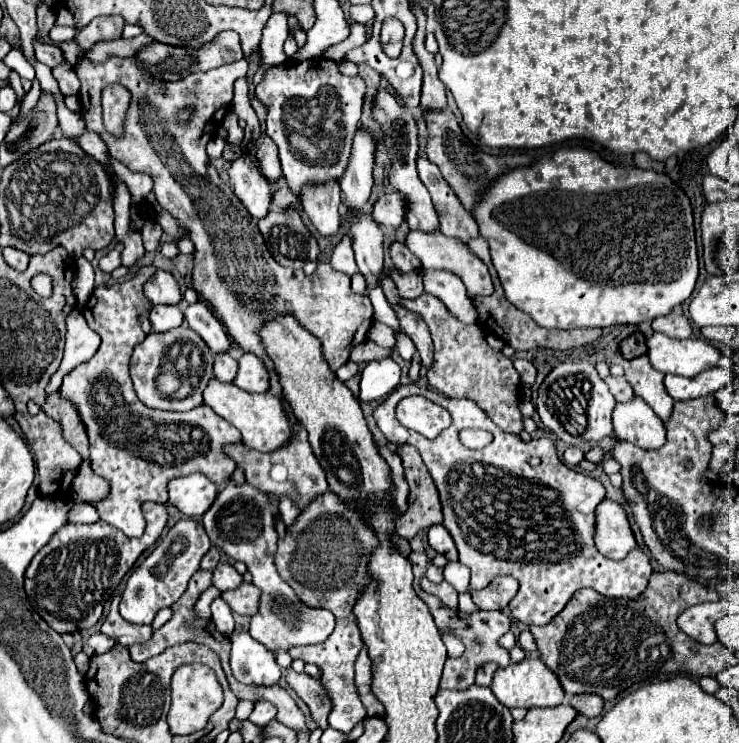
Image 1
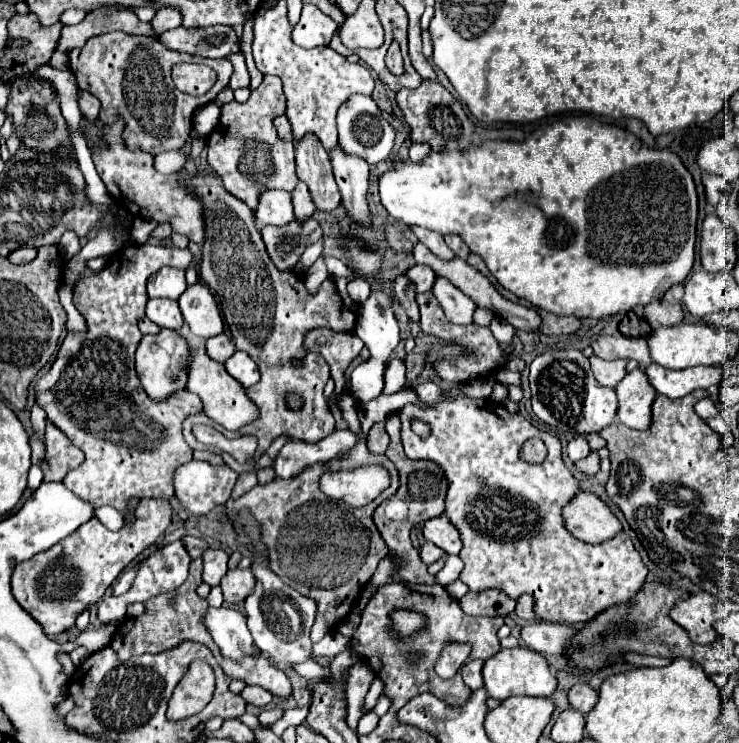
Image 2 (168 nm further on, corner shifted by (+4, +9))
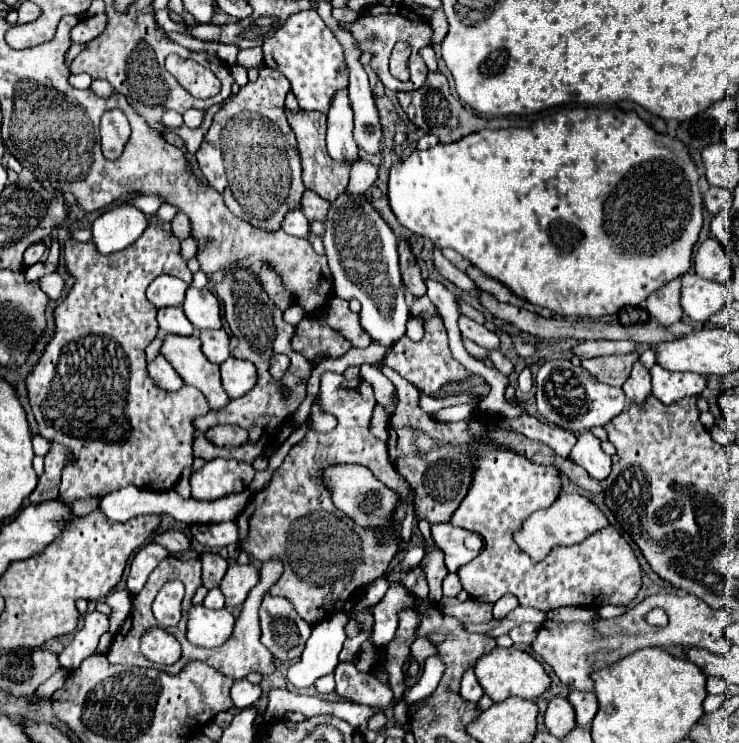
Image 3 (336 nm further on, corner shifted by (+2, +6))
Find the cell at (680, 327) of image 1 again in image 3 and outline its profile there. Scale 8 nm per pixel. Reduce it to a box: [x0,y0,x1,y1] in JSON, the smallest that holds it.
[645,279,683,327]

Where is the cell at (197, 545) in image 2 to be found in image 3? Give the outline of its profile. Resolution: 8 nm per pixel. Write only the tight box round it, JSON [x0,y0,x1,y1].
[155,531,191,555]

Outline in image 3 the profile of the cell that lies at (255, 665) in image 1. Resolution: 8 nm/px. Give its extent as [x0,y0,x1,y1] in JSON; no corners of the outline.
[187,605,235,647]

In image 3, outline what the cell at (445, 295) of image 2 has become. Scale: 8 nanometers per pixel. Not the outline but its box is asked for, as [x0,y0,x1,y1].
[459,315,499,349]

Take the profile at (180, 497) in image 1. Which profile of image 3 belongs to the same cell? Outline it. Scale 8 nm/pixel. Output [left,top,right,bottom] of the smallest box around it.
[191,459,255,501]

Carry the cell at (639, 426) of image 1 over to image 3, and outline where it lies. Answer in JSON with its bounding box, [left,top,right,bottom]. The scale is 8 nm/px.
[623,361,651,405]

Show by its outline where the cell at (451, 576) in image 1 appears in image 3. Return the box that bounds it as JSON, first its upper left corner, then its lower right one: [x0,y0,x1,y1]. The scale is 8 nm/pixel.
[443,573,461,597]

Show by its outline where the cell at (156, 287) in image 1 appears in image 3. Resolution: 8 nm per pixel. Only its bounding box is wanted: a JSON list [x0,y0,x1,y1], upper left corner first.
[147,275,187,307]

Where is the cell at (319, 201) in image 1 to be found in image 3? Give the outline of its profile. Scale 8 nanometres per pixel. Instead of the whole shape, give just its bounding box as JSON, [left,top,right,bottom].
[287,111,349,201]

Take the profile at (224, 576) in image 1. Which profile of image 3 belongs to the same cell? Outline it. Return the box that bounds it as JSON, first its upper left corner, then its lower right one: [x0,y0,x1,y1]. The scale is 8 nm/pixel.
[201,551,227,589]

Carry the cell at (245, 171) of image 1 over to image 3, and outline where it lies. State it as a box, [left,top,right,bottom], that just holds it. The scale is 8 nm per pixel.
[281,209,309,239]

